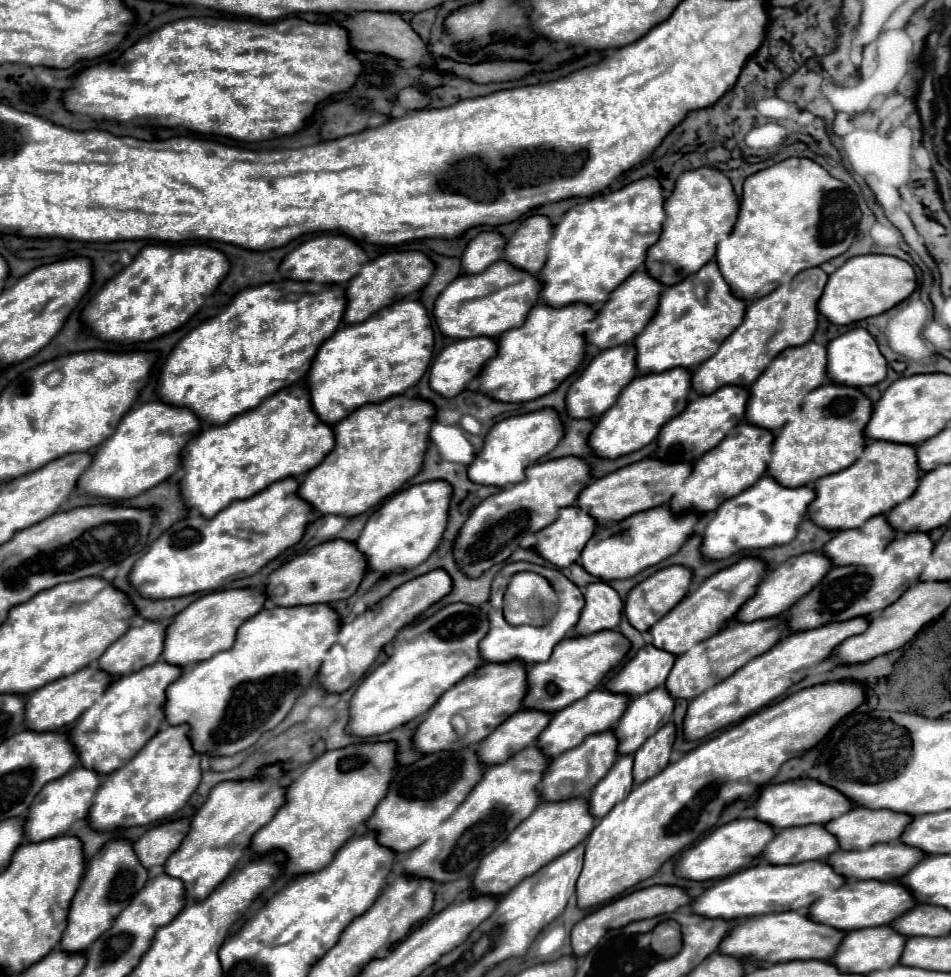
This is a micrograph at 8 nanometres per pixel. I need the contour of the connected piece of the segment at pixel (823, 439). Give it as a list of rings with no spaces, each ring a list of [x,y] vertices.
[[[823,384],[809,392],[799,414],[775,436],[769,474],[783,486],[811,486],[823,476],[849,468],[865,448],[865,426],[871,420],[873,402],[859,390],[845,384]]]

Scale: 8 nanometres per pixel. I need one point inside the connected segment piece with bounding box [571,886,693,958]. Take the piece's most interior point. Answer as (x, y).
(649, 902)

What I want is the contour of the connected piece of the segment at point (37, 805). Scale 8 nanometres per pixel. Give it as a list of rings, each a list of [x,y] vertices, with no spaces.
[[[75,766],[71,772],[67,772],[59,780],[49,782],[39,792],[39,796],[33,800],[33,804],[29,808],[27,822],[25,822],[27,840],[41,842],[41,840],[49,840],[49,838],[65,834],[75,820],[85,818],[85,812],[89,812],[89,804],[93,804],[93,792],[97,792],[99,784],[101,784],[101,776],[97,776],[97,772],[89,772],[89,768],[81,768],[81,766]]]

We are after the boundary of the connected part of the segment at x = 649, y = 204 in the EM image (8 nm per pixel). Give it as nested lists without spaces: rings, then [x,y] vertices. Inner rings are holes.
[[[647,176],[623,186],[621,190],[593,196],[591,200],[577,204],[575,208],[565,212],[549,242],[549,258],[545,268],[541,270],[541,280],[545,284],[541,290],[541,298],[555,308],[573,302],[603,304],[623,280],[627,280],[635,270],[643,268],[645,248],[649,248],[649,244],[655,244],[657,236],[661,236],[661,224],[665,222],[663,204],[665,198],[659,180]]]

